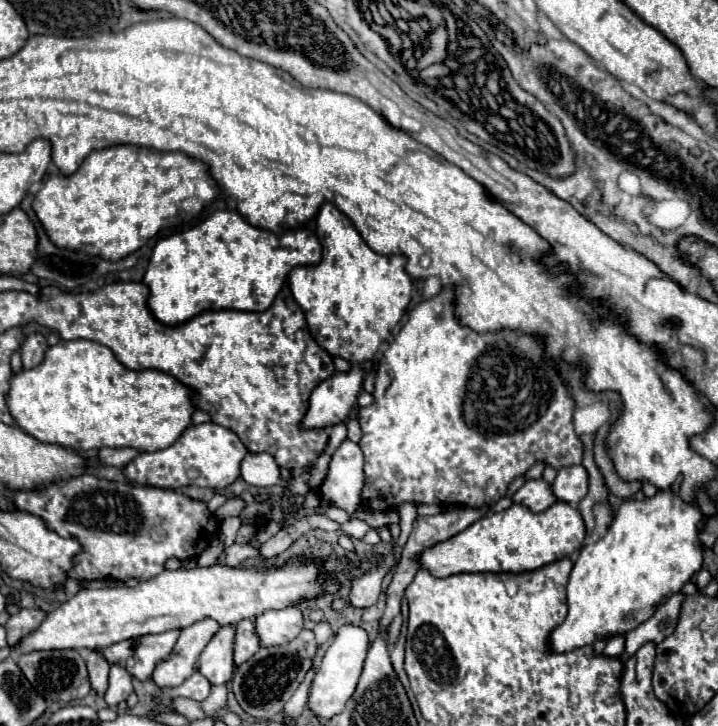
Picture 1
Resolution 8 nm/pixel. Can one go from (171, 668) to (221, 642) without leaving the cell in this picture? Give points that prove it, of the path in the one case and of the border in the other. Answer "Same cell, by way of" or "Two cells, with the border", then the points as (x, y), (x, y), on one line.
Two cells, with the border (197, 669), (201, 652), (210, 642), (210, 639), (219, 631), (220, 627)

